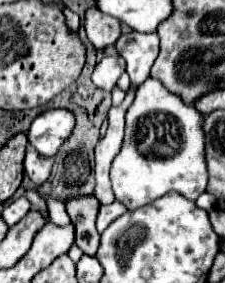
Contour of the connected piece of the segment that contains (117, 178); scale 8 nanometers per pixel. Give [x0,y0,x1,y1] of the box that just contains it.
[111,78,207,210]

